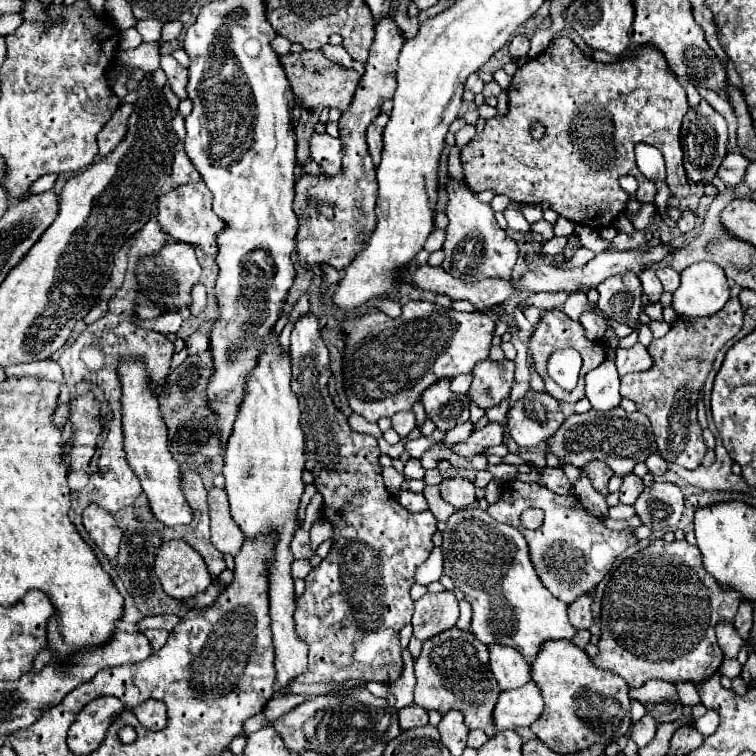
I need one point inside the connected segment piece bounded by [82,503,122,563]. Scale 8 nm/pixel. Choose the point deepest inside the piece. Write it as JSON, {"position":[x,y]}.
{"position":[101,527]}

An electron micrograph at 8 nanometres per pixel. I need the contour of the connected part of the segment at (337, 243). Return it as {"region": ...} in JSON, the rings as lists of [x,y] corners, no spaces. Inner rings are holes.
{"region":[[[382,19],[380,25],[376,25],[376,37],[370,49],[370,57],[366,63],[364,77],[360,79],[360,85],[354,93],[352,103],[340,117],[340,141],[344,145],[344,161],[342,161],[342,173],[330,177],[330,175],[308,175],[302,173],[296,179],[296,195],[294,195],[294,213],[298,215],[300,229],[296,237],[296,253],[298,261],[304,269],[316,271],[322,265],[330,265],[336,271],[346,269],[352,263],[352,257],[356,255],[356,233],[360,229],[372,229],[376,225],[376,169],[370,159],[368,147],[366,147],[366,127],[376,119],[380,113],[380,105],[394,97],[396,89],[396,61],[398,53],[404,45],[404,37],[400,35],[396,23],[392,19]]]}

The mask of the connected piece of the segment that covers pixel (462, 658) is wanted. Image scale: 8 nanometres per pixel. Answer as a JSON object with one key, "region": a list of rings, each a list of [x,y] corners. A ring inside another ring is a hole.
{"region":[[[454,627],[438,633],[422,645],[422,655],[414,665],[414,703],[426,711],[434,709],[442,715],[456,709],[464,715],[464,725],[468,729],[480,729],[492,739],[496,735],[496,725],[492,725],[492,709],[496,707],[500,687],[496,685],[488,665],[488,649],[470,631]]]}

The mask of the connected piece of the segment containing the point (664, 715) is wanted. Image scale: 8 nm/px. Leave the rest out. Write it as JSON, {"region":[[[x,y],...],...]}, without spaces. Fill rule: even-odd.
{"region":[[[662,679],[646,681],[640,689],[630,689],[630,697],[640,701],[656,723],[674,723],[682,715],[682,703],[676,687]]]}

